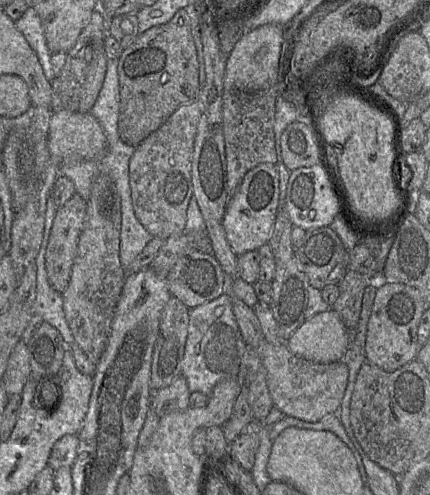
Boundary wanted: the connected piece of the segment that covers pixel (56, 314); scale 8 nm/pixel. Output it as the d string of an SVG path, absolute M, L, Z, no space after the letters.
M51 194L47 201L43 239L35 260L37 285L33 314L37 321L45 321L55 327L68 347L68 345L75 344L75 339L65 318L62 294L50 285L45 267L45 255L56 210L57 207Z

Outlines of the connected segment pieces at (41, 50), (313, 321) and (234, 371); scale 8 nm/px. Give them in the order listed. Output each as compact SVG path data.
M28 7L14 23L35 52L45 77L51 82L54 79L50 62L52 54L47 47L44 29L37 12L33 7Z
M330 312L308 319L290 340L289 348L298 357L321 363L339 362L344 344L341 323Z
M222 294L206 304L189 309L188 334L181 374L186 378L190 392L198 391L209 396L218 382L227 378L237 378L246 348L228 294Z

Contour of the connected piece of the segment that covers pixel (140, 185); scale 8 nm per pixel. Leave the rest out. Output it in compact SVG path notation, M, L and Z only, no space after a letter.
M200 101L179 106L168 119L136 146L129 161L129 183L134 212L144 228L164 240L185 231L186 212L193 196L192 155Z

